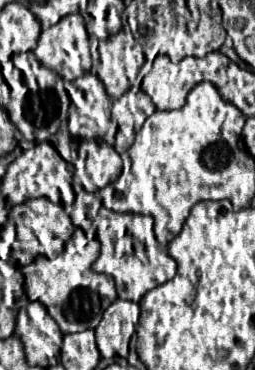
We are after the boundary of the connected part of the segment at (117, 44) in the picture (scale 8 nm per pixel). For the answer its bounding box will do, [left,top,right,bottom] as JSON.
[97,17,145,100]

